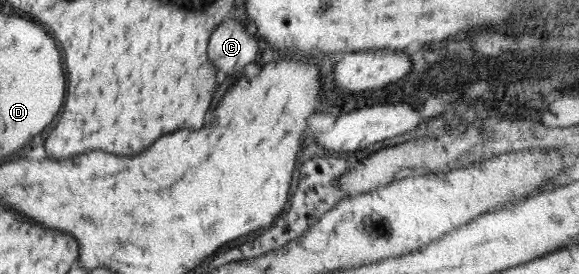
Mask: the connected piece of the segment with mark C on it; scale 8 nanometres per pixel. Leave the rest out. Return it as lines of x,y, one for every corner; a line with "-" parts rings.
231,18
213,32
207,54
221,72
233,74
245,64
254,62
259,48
258,41
243,22

